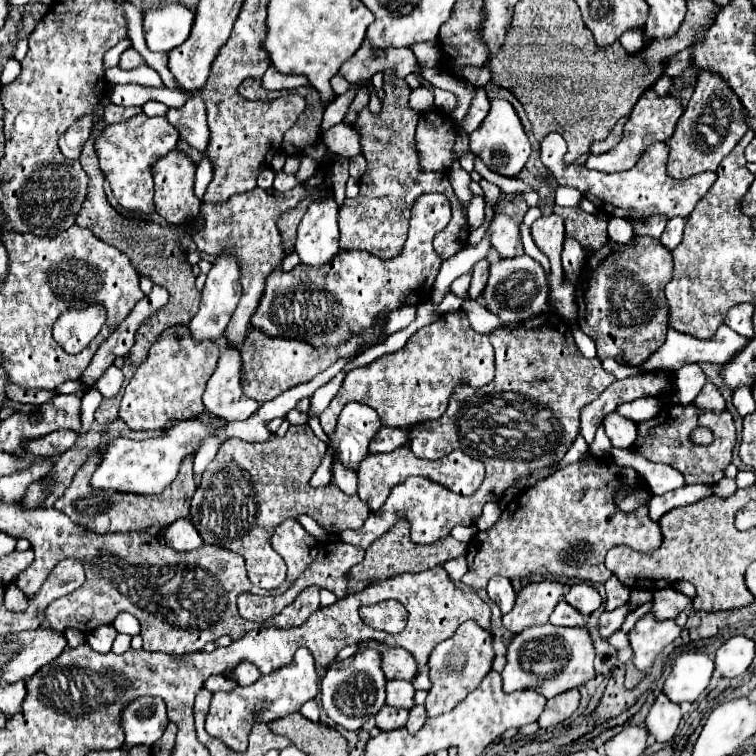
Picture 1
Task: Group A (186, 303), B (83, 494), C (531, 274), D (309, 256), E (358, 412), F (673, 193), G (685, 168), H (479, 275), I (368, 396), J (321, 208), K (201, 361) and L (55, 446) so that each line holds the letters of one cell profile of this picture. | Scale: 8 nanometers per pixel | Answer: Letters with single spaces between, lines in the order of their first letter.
A
B
C
D J
E
F
G
H
I
K
L

